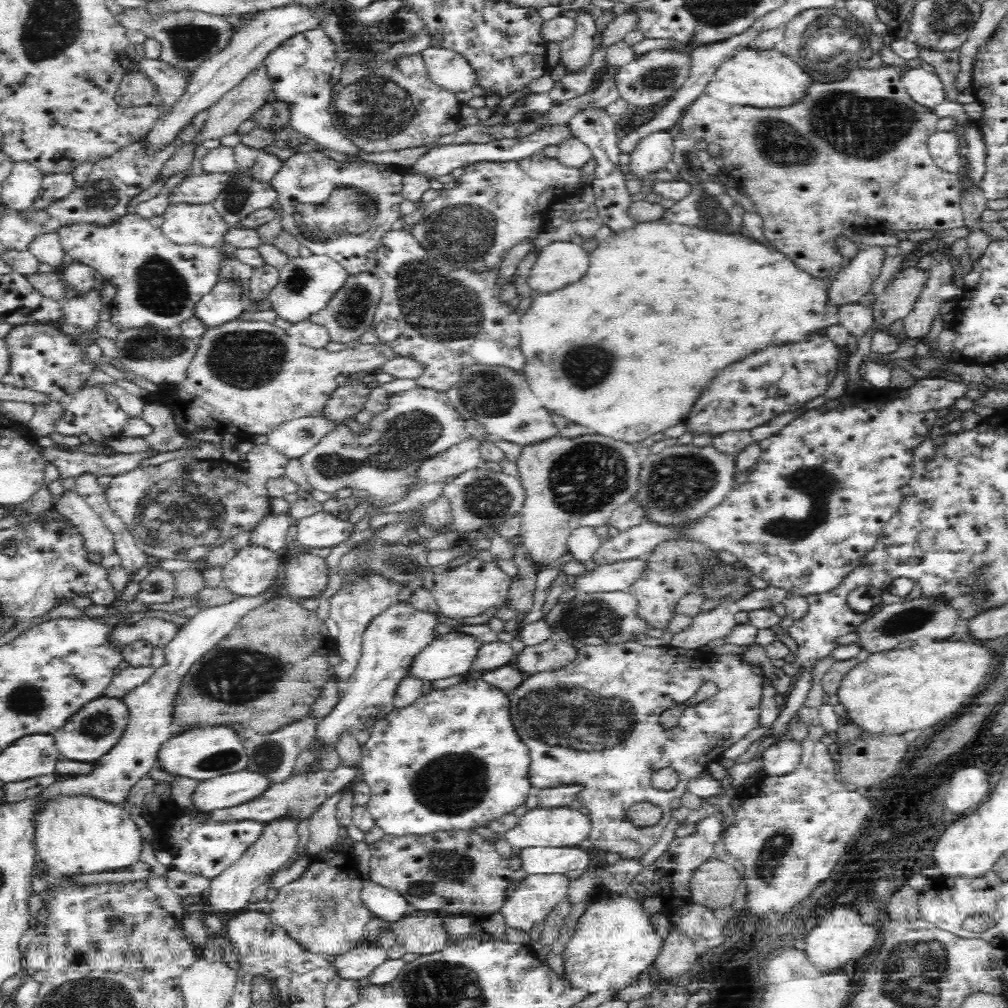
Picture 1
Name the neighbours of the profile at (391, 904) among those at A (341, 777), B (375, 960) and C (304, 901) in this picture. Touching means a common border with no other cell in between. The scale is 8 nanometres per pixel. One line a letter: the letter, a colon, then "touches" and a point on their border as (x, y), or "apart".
A: apart
B: apart
C: touches (369, 908)

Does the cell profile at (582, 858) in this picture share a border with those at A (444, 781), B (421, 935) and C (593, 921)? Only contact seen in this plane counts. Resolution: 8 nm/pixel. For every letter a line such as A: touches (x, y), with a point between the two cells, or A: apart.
A: apart
B: apart
C: apart

